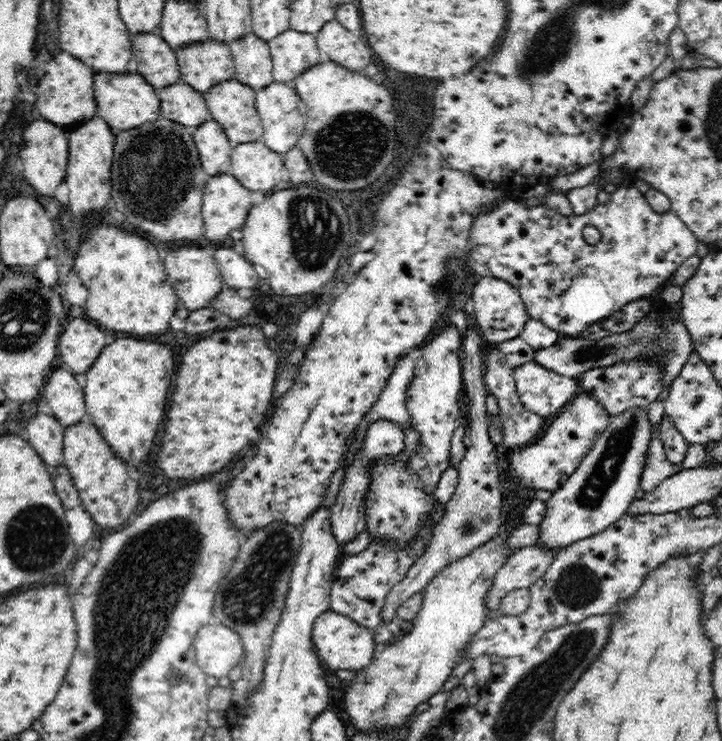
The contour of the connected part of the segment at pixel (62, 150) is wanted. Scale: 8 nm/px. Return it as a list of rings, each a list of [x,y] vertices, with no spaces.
[[[32,120],[26,128],[22,138],[24,144],[20,146],[20,160],[22,160],[22,174],[24,179],[36,189],[38,194],[50,196],[55,194],[58,183],[65,180],[68,158],[69,143],[67,140],[67,130],[48,120]]]

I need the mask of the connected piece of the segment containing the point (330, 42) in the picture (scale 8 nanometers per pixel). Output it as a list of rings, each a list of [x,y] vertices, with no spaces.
[[[335,18],[324,24],[315,35],[321,56],[350,70],[362,72],[364,60],[366,64],[372,60],[372,50],[362,36],[348,30]]]

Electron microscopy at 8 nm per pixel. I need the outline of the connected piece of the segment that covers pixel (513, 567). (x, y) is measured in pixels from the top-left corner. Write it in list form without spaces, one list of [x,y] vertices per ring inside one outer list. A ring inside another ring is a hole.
[[[540,543],[531,544],[528,546],[520,547],[516,552],[508,558],[508,562],[496,572],[496,578],[494,578],[494,584],[492,584],[492,588],[490,588],[490,592],[488,592],[488,604],[486,604],[486,612],[489,612],[490,609],[495,608],[499,604],[500,610],[500,602],[501,598],[504,595],[507,595],[509,592],[512,592],[516,589],[527,589],[535,580],[538,580],[541,576],[544,576],[544,573],[548,568],[550,568],[550,564],[554,562],[554,558],[556,558],[556,554],[560,552],[562,548],[560,547],[544,547],[544,545],[540,545]]]

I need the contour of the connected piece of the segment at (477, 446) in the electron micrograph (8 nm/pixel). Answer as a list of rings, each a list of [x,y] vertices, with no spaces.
[[[468,294],[462,300],[466,306],[466,327],[463,330],[461,365],[463,374],[463,388],[470,400],[470,410],[472,414],[472,426],[467,437],[467,449],[464,460],[458,466],[459,481],[451,499],[444,504],[444,518],[440,524],[434,528],[434,538],[426,546],[426,554],[412,564],[408,570],[408,576],[395,584],[382,608],[379,610],[380,625],[385,626],[398,619],[398,608],[406,602],[412,595],[423,591],[430,584],[433,576],[440,572],[445,564],[450,564],[453,560],[467,555],[473,548],[480,546],[489,538],[496,534],[501,525],[501,510],[503,509],[503,494],[501,487],[500,468],[498,468],[498,458],[494,443],[490,441],[487,422],[485,420],[487,394],[486,383],[484,382],[484,352],[488,342],[485,342],[480,327],[476,324],[476,315],[473,312],[473,304],[468,302]]]

